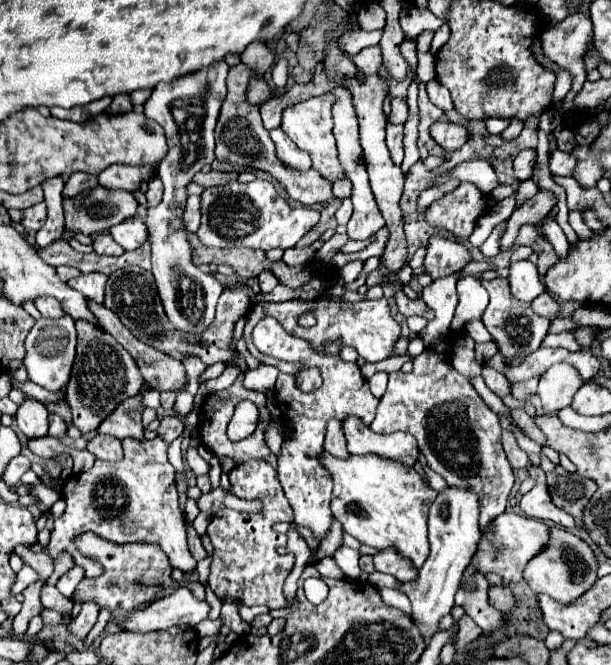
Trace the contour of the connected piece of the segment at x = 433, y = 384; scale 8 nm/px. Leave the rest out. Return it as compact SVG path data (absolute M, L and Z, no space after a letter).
M450 337L437 347L427 347L413 361L413 371L389 373L389 385L379 401L371 429L377 433L407 431L411 433L429 467L449 485L475 487L471 483L471 455L505 455L501 447L499 417L481 401L473 385L459 375L448 359Z

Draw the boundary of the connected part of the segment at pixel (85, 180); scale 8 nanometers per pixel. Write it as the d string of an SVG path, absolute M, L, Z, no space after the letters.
M73 173L73 175L69 175L63 193L73 197L73 195L85 191L85 189L95 187L95 185L97 185L97 177L95 175L89 175L89 173Z

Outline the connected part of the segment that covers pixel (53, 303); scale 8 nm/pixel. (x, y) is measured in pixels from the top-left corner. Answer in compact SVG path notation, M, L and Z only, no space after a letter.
M43 297L39 301L35 301L35 307L41 311L43 317L51 317L51 319L57 319L61 315L65 315L61 303L57 299L51 299L51 297Z

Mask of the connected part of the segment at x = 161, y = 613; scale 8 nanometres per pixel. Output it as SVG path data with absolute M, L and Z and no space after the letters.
M175 589L171 595L157 599L143 611L131 613L121 625L129 631L159 631L173 625L197 625L207 619L211 605L207 601L199 601L191 595L189 589Z

